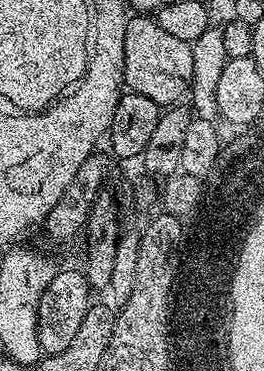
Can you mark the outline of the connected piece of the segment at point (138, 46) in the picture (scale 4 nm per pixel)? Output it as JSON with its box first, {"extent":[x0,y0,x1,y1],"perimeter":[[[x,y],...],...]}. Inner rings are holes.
{"extent":[122,17,193,108],"perimeter":[[[131,17],[124,36],[122,77],[133,93],[148,96],[148,100],[152,100],[159,108],[169,108],[181,103],[182,97],[185,99],[189,95],[193,82],[192,45],[164,32],[164,28],[160,28],[160,24],[153,17]]]}

